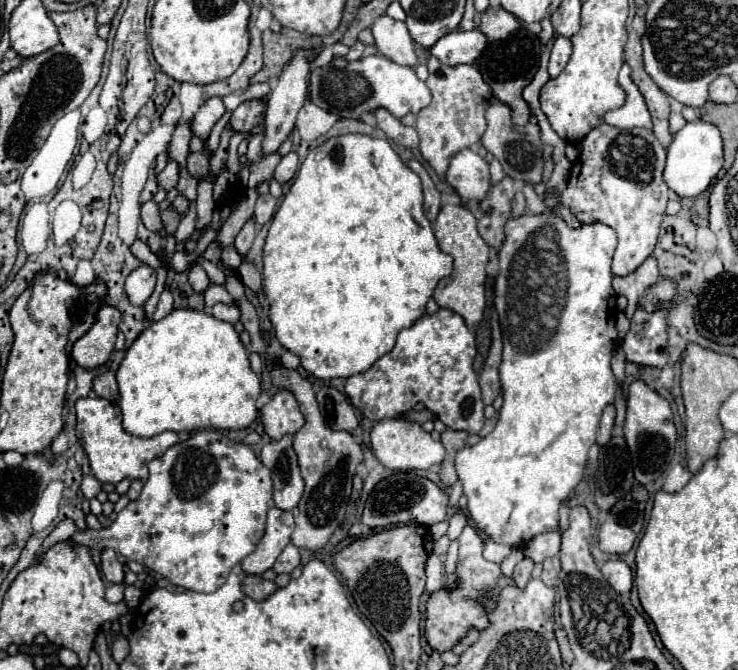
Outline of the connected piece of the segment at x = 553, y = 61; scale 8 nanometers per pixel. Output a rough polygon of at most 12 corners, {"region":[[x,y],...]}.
{"region":[[557,37],[549,59],[551,79],[565,69],[571,41]]}

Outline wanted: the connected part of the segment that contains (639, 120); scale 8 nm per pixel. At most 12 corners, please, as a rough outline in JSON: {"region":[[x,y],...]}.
{"region":[[629,65],[619,73],[625,103],[603,121],[619,129],[651,129],[643,95],[633,85]]}

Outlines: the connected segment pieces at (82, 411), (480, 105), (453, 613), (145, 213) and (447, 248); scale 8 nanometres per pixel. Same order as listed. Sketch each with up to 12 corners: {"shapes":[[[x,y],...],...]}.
{"shapes":[[[101,397],[75,403],[77,437],[101,483],[147,479],[177,433],[143,439]],[[427,61],[419,151],[445,177],[479,143],[493,95],[475,65]],[[469,525],[459,535],[457,587],[427,599],[425,639],[451,651],[487,629],[501,577]],[[155,201],[141,205],[143,225],[163,233],[161,213]],[[443,205],[433,231],[453,273],[433,293],[469,327],[485,311],[489,247],[473,213]]]}

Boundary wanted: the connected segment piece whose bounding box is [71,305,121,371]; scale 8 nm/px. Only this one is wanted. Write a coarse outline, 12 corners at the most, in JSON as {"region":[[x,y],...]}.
{"region":[[101,307],[71,357],[91,371],[109,361],[121,315]]}

